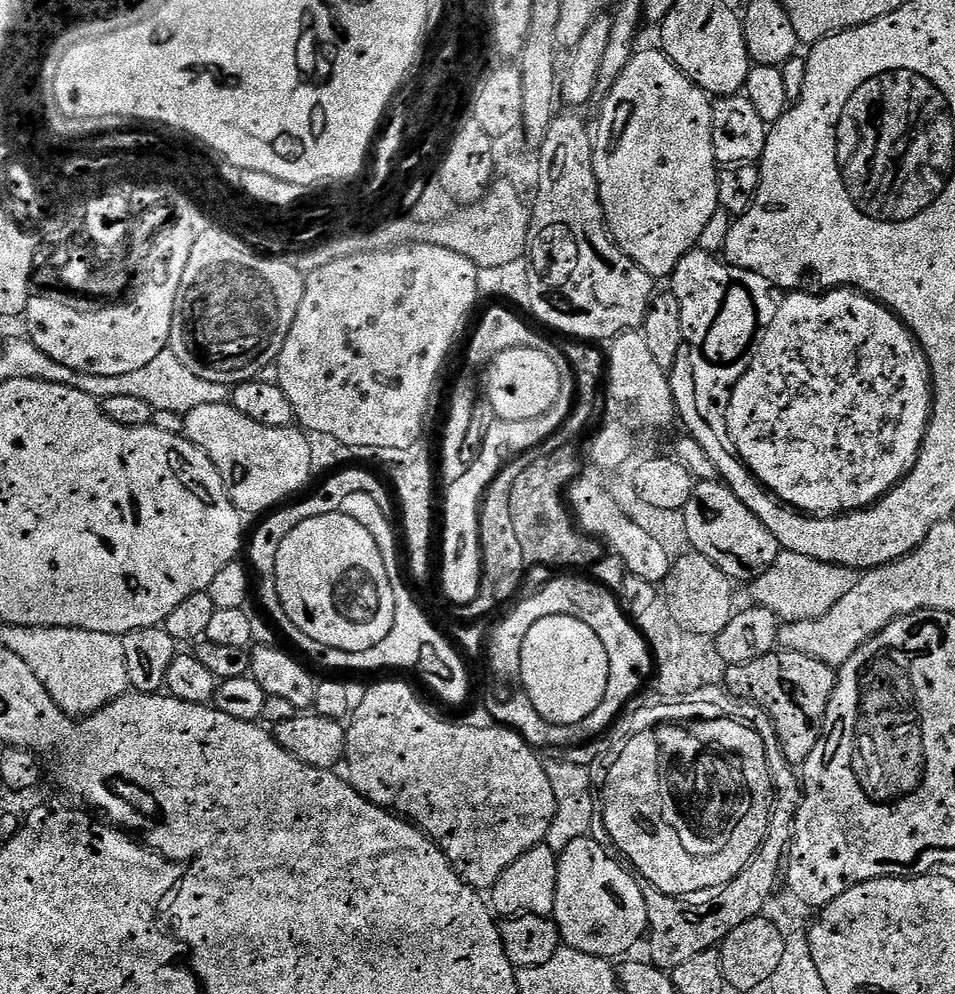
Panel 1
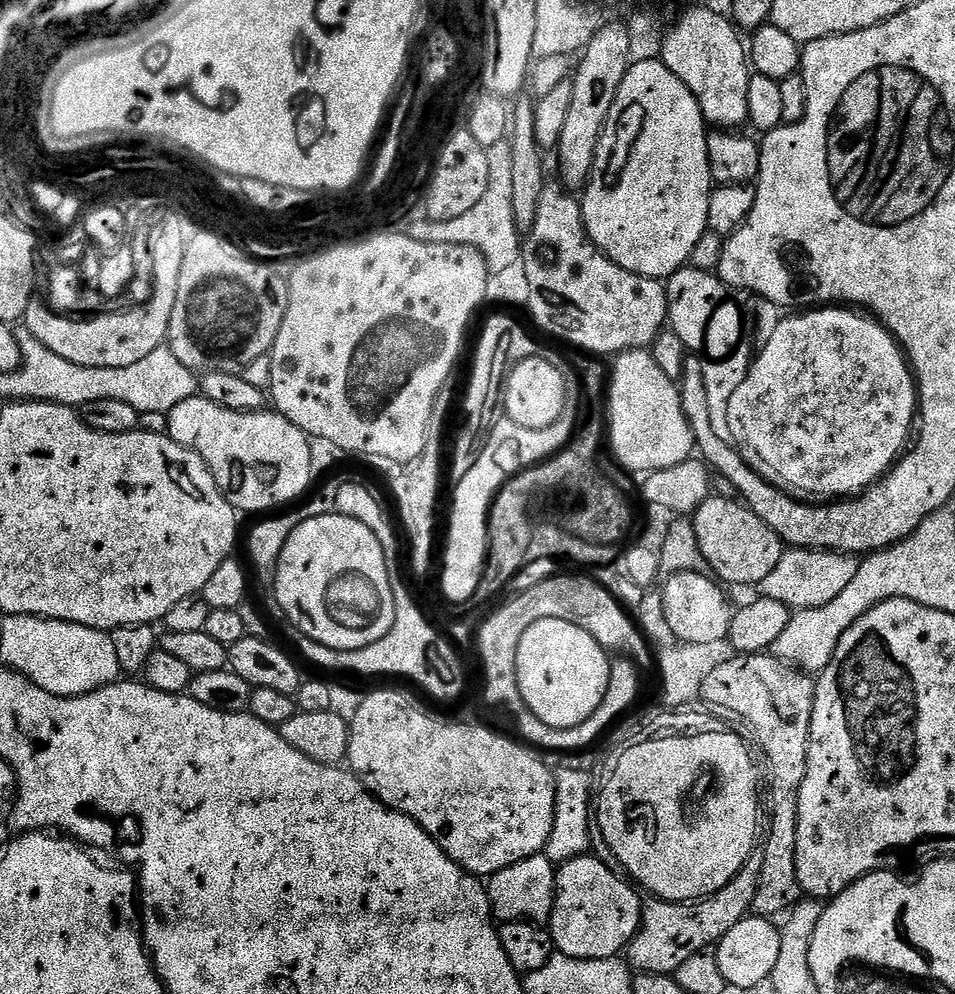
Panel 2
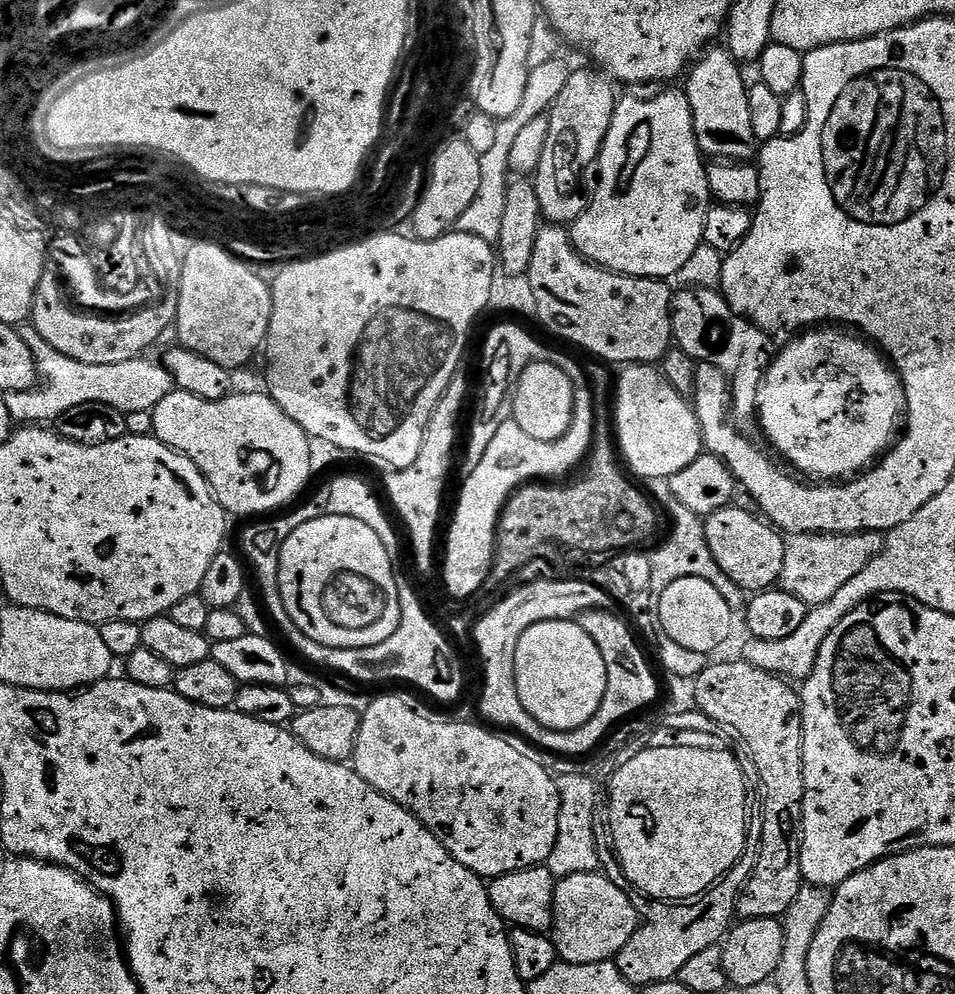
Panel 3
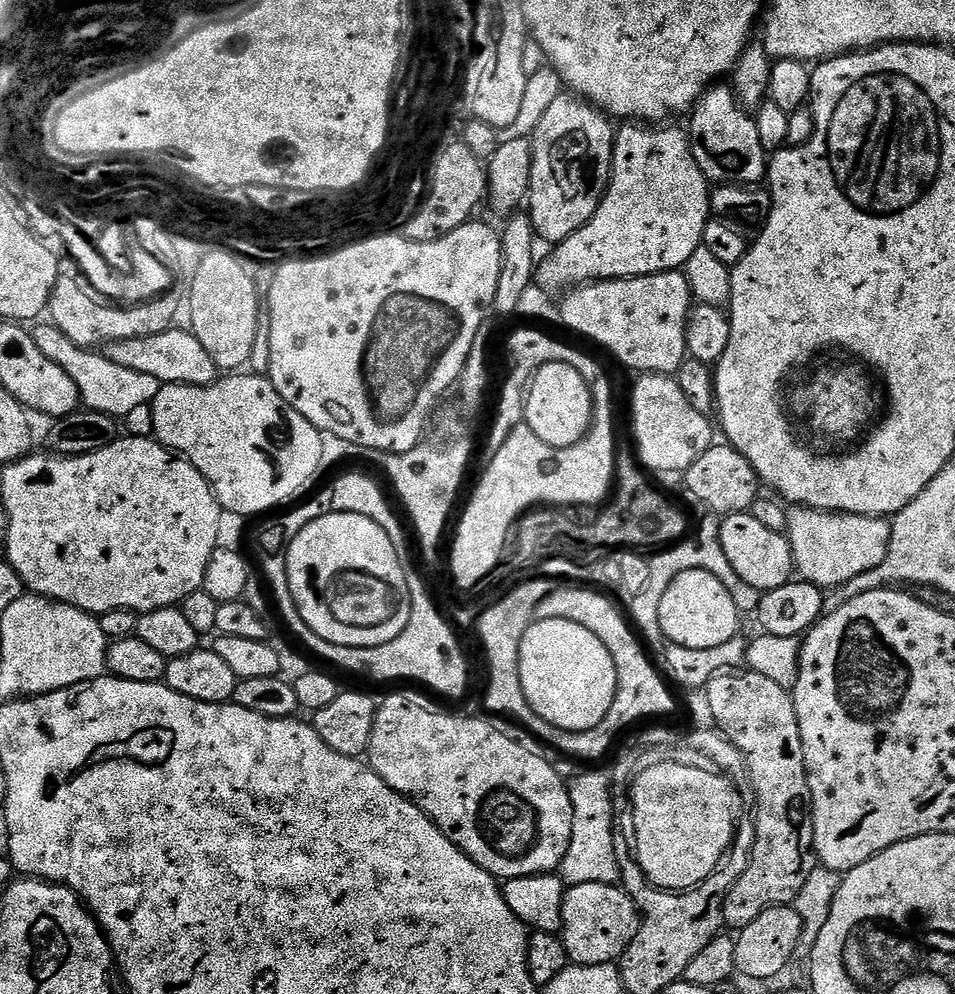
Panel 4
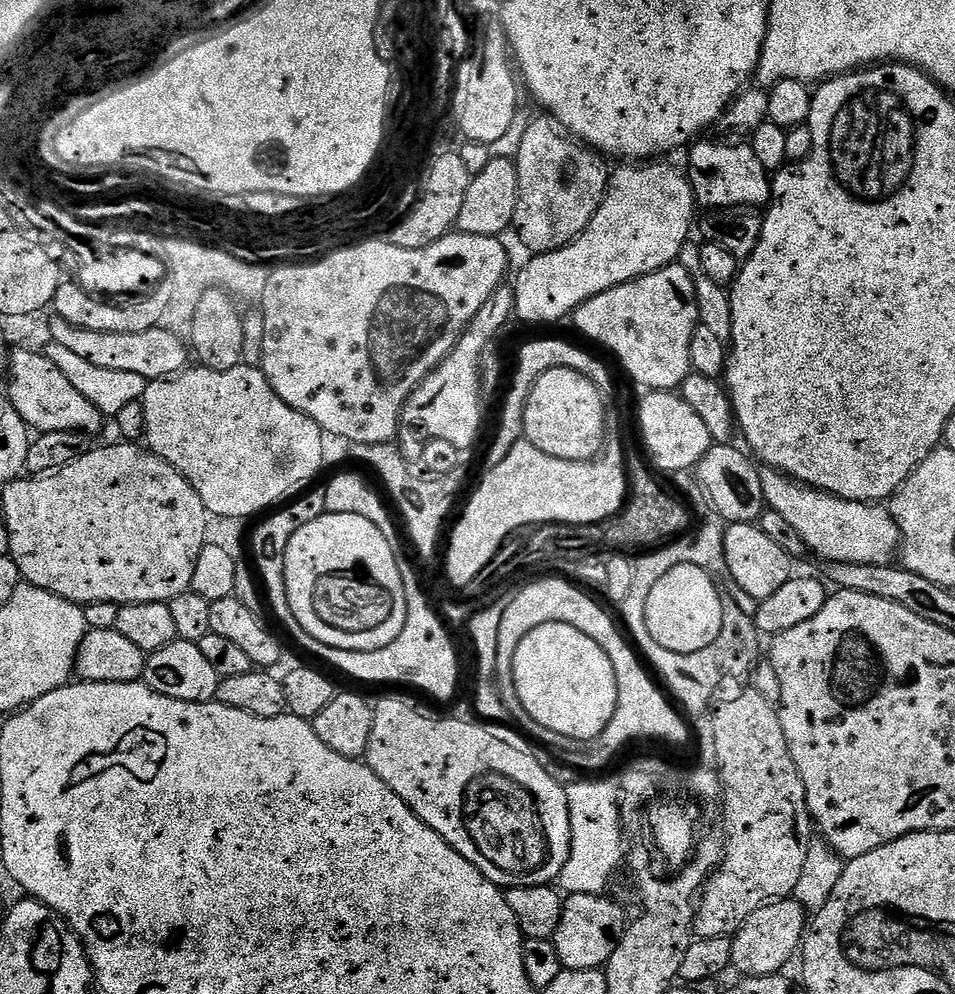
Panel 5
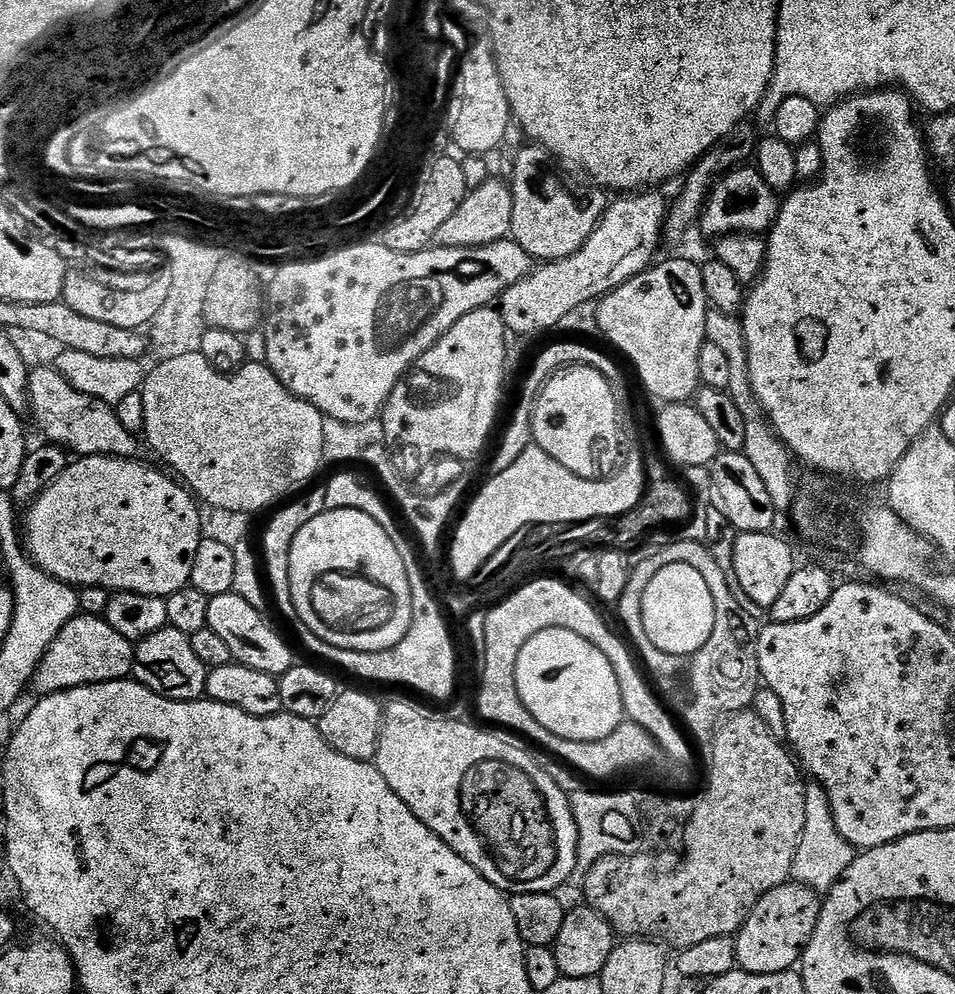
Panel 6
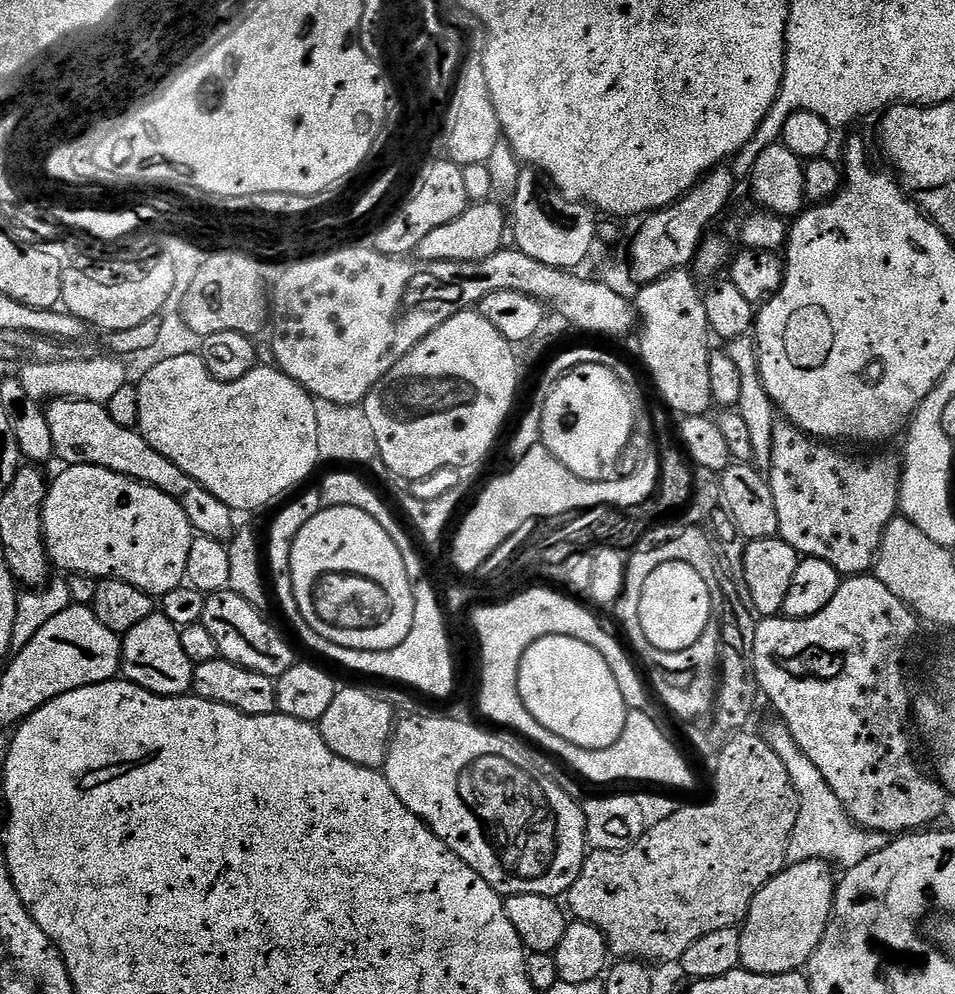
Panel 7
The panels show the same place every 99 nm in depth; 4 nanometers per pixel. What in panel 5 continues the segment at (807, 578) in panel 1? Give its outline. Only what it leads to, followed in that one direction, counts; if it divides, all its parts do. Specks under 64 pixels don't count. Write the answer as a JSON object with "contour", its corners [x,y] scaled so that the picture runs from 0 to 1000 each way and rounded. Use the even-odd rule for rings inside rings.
{"contour":[[[801,469],[796,471],[796,484],[801,508],[823,521],[851,560],[860,559],[861,564],[868,567],[930,567],[939,558],[945,546],[942,534],[925,506],[904,507],[883,503]]]}

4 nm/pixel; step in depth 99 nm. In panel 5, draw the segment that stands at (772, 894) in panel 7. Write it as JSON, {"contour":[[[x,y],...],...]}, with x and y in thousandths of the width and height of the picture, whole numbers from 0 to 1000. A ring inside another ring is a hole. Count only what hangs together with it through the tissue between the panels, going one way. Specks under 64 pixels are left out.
{"contour":[[[832,903],[810,905],[800,909],[765,943],[766,974],[776,983],[812,982],[825,970],[829,961],[835,961],[844,941],[844,919]],[[843,925],[843,926],[842,926]]]}

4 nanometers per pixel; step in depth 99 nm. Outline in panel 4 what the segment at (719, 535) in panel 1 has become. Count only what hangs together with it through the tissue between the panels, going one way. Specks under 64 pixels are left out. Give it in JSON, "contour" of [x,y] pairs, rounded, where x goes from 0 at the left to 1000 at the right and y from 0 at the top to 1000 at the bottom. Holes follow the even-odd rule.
{"contour":[[[768,515],[754,525],[755,555],[768,570],[771,582],[799,598],[830,582],[829,560],[825,554],[825,540],[820,534],[802,532],[783,515]]]}

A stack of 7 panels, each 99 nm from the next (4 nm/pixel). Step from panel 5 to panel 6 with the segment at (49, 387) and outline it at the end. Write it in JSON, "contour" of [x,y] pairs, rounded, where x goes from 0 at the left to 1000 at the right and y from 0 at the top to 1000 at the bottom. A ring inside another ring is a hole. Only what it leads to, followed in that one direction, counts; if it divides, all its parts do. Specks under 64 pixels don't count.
{"contour":[[[58,369],[36,370],[29,376],[29,409],[31,419],[38,422],[42,435],[51,448],[70,453],[81,460],[86,459],[124,459],[138,461],[142,456],[143,440],[128,425],[124,425],[124,416],[118,407],[107,404],[103,400],[94,400],[94,396],[86,396],[86,392],[77,392],[69,380],[60,374]]]}

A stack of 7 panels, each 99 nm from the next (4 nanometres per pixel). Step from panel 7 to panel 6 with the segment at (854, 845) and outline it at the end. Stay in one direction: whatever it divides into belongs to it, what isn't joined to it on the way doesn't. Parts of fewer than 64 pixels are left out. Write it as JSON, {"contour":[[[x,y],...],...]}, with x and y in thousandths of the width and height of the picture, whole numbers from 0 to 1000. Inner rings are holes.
{"contour":[[[847,788],[844,792],[844,831],[840,831],[840,843],[836,847],[836,855],[831,859],[831,871],[828,884],[835,889],[860,899],[865,899],[890,875],[898,860],[897,853],[882,839],[877,839],[877,831],[873,831],[873,819],[869,815],[869,803],[860,789]]]}

